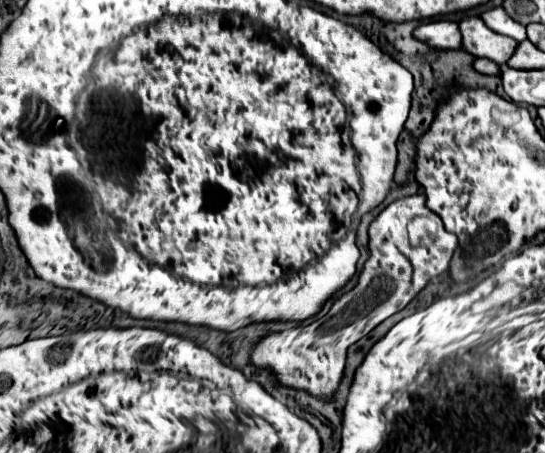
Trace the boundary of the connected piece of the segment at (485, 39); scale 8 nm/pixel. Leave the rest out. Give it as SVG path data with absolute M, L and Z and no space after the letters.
M480 17L462 19L460 31L462 31L462 49L472 53L474 57L492 59L498 65L504 65L514 55L518 45L514 39L488 29Z

